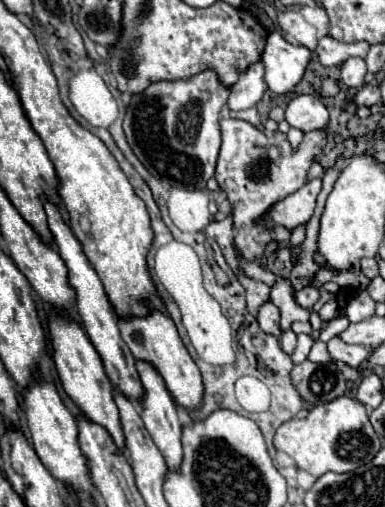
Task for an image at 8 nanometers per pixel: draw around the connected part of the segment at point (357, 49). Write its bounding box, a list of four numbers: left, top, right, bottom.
[317,38,367,66]

